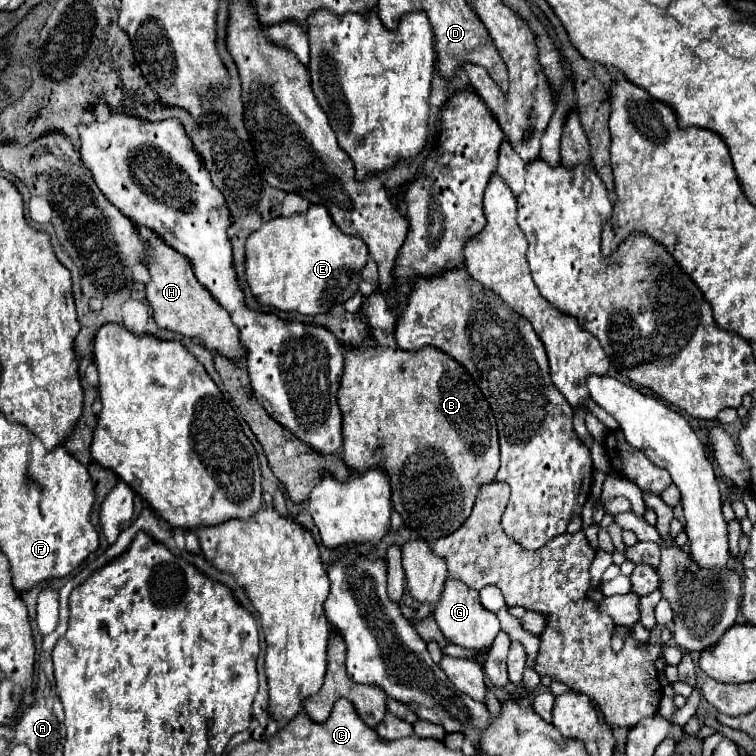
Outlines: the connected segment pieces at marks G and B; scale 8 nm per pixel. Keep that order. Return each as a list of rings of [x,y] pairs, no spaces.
[[[449,578],[445,580],[445,586],[443,586],[443,592],[441,592],[441,598],[433,610],[433,618],[435,622],[439,624],[441,632],[453,642],[453,644],[459,644],[463,648],[469,648],[469,650],[479,650],[479,648],[487,648],[493,644],[497,632],[501,630],[499,628],[499,620],[493,612],[485,610],[483,604],[479,602],[479,592],[469,588],[467,584],[463,584],[461,580],[457,578]]]
[[[371,346],[367,350],[345,348],[343,356],[345,370],[337,392],[343,414],[341,458],[355,472],[365,472],[365,468],[381,468],[387,472],[393,488],[393,508],[419,538],[435,542],[455,532],[469,518],[479,486],[491,482],[499,468],[495,418],[471,374],[447,352],[433,346],[413,352],[385,346]]]

